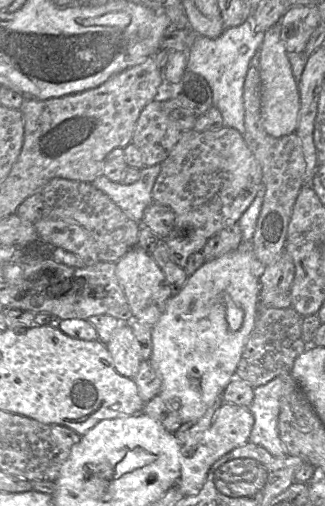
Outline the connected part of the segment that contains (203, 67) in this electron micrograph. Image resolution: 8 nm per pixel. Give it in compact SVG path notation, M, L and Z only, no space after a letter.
M249 21L235 27L225 29L217 38L194 36L188 51L186 70L202 76L212 91L213 107L217 108L223 118L223 126L235 128L242 135L245 133L245 111L243 102L244 82L254 54L259 50L265 32L253 29Z

